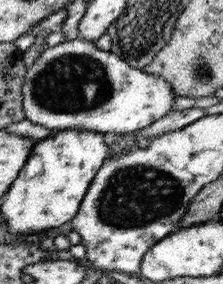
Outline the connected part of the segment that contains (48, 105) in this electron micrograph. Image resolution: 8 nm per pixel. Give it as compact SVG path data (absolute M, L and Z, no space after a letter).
M80 37L64 40L52 47L44 47L24 75L21 94L25 119L31 123L53 131L78 128L107 136L115 133L133 133L152 125L157 119L169 113L172 99L176 96L170 91L170 85L164 79L130 67L117 55L102 51L92 42Z

